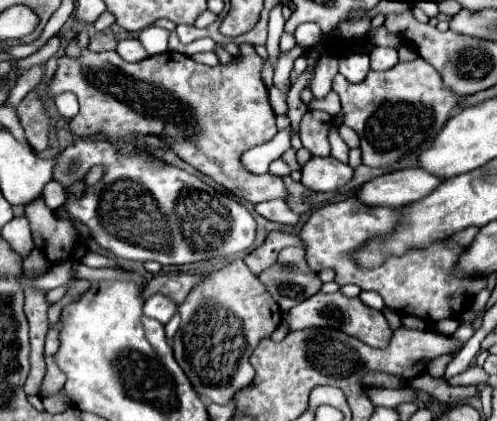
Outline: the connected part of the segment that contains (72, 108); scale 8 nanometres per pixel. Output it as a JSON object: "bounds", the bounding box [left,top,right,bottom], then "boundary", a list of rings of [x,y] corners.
{"bounds":[55,92,79,120],"boundary":[[[69,92],[59,94],[59,96],[55,98],[55,104],[57,104],[57,112],[59,112],[59,116],[65,118],[65,120],[73,118],[73,116],[77,114],[77,110],[79,110],[79,104],[77,104],[75,94],[69,94]]]}

